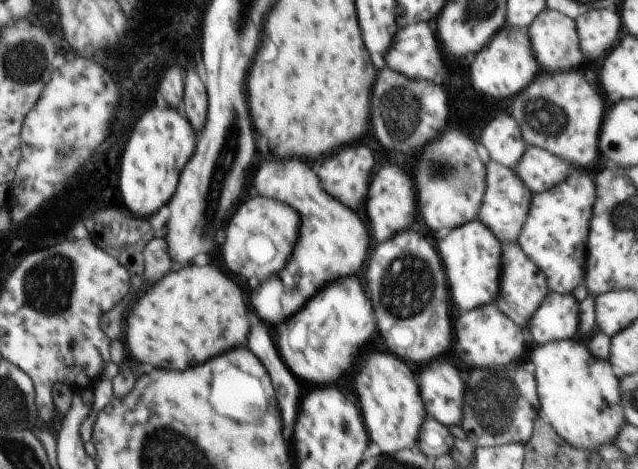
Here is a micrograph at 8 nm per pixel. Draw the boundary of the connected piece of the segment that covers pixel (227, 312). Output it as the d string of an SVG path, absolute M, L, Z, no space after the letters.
M193 264L173 270L158 281L127 316L123 340L133 358L165 370L185 370L233 344L245 344L249 322L241 290L219 268Z

